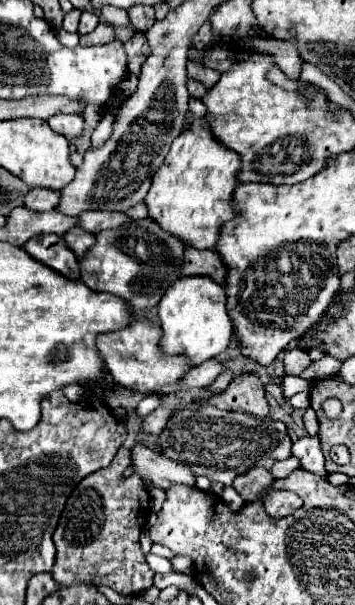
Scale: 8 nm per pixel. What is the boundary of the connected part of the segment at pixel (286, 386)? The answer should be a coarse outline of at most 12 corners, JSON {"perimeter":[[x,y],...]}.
{"perimeter":[[298,376],[283,377],[286,398],[298,392],[312,392],[312,382]]}

